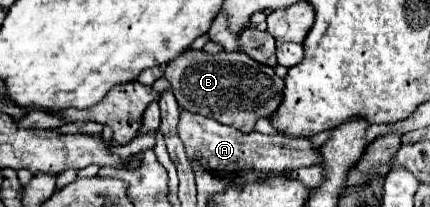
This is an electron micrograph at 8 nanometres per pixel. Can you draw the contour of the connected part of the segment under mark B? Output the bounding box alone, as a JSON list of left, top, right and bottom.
[164,48,284,132]

